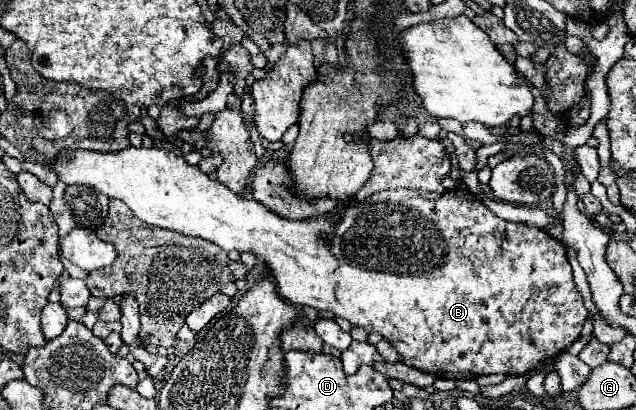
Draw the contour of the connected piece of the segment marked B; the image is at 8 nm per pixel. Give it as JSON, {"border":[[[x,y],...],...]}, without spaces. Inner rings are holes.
{"border":[[[128,147],[124,151],[118,153],[96,153],[96,151],[64,151],[56,165],[52,165],[52,169],[58,173],[58,179],[64,181],[66,185],[90,185],[96,187],[98,191],[102,191],[104,195],[112,197],[112,199],[120,199],[124,201],[132,213],[146,221],[148,225],[158,225],[164,229],[172,229],[176,233],[182,235],[190,235],[190,237],[200,237],[206,239],[210,243],[216,243],[218,247],[222,247],[224,251],[232,251],[236,249],[238,253],[252,253],[258,261],[262,261],[266,265],[266,269],[270,271],[270,275],[274,277],[274,281],[278,283],[278,293],[292,305],[306,305],[306,307],[314,307],[318,311],[332,311],[336,317],[342,317],[346,321],[350,321],[354,327],[362,327],[366,333],[380,333],[386,341],[390,341],[394,345],[394,349],[402,355],[402,361],[410,367],[416,367],[420,371],[432,373],[436,377],[442,379],[476,379],[480,375],[490,375],[490,373],[502,373],[502,375],[526,375],[536,371],[538,367],[542,367],[544,363],[552,361],[554,357],[558,357],[560,353],[564,353],[574,341],[578,341],[580,337],[580,329],[582,323],[588,317],[588,311],[584,307],[584,299],[580,295],[580,291],[576,289],[574,281],[572,281],[572,267],[566,259],[566,249],[564,245],[550,237],[546,231],[524,225],[524,223],[514,223],[514,221],[504,221],[500,217],[496,217],[484,203],[480,203],[478,197],[474,197],[468,189],[452,189],[452,191],[444,191],[438,199],[424,199],[420,195],[420,191],[412,191],[412,189],[390,189],[390,191],[380,191],[370,195],[364,201],[356,201],[352,205],[348,205],[340,215],[334,213],[324,213],[320,217],[314,219],[304,219],[304,221],[288,221],[282,219],[270,211],[264,209],[264,205],[260,205],[254,199],[246,199],[242,195],[232,193],[226,185],[220,185],[220,181],[216,181],[214,177],[202,173],[198,167],[192,167],[184,161],[184,157],[178,157],[174,153],[168,153],[164,149],[136,149],[136,147]]]}

